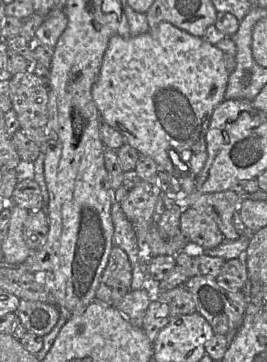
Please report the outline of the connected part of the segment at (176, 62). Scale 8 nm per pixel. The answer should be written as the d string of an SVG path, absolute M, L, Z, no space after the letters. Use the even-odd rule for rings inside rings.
M161 22L146 33L137 36L123 38L117 34L110 37L108 46L105 50L102 64L100 67L99 75L92 87L92 97L98 109L101 120L119 131L125 140L125 143L134 148L140 155L152 158L158 165L158 170L165 171L172 174L177 178L177 168L174 166L170 156L170 151L177 153L183 160L183 165L190 173L198 176L202 171L205 162L208 158L206 146L206 133L209 128L209 123L212 114L216 107L223 101L225 91L228 84L229 72L227 71L224 63L224 53L215 45L204 41L200 37L193 36L192 34L177 28L169 22Z

